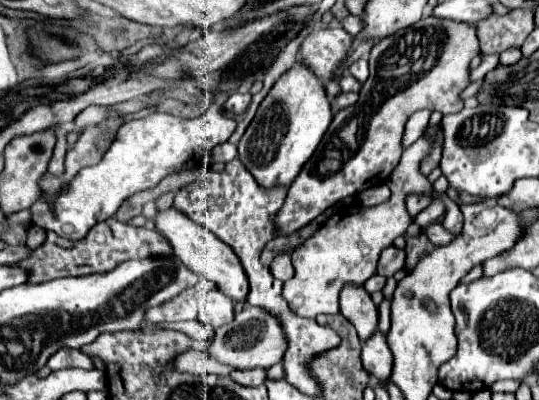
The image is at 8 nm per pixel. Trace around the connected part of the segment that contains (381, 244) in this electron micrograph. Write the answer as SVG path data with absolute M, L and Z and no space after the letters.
M420 137L416 143L412 143L404 155L400 165L390 175L390 189L392 197L374 207L364 207L360 203L344 205L340 207L310 239L306 239L300 247L292 253L292 265L296 269L294 277L284 283L284 299L288 301L290 311L294 311L298 317L314 319L320 313L336 315L340 313L340 291L344 285L354 283L362 287L366 279L370 279L376 273L376 265L380 259L380 253L394 243L396 237L402 237L406 233L412 217L406 211L406 197L408 195L430 195L432 183L418 171L418 163L422 157L430 151L430 141L426 137Z

